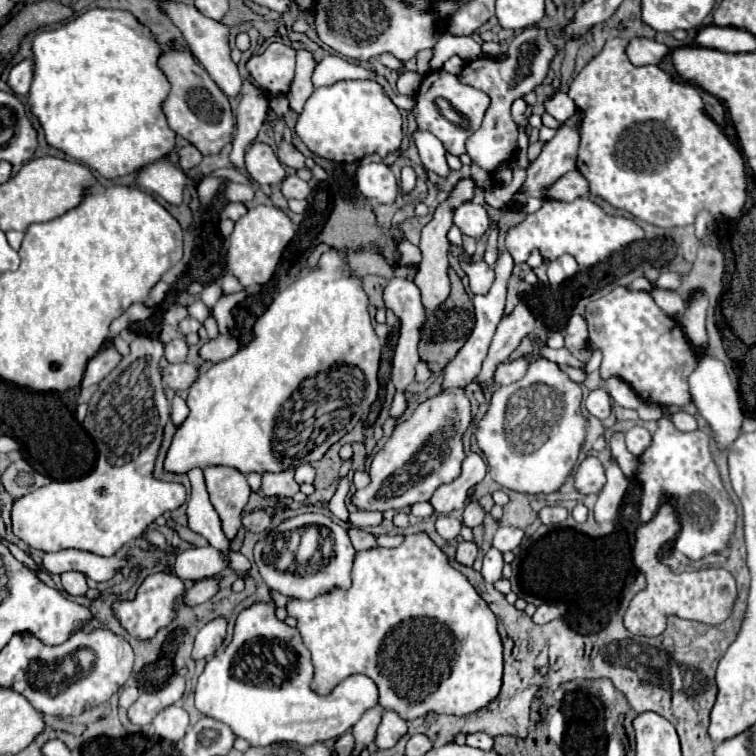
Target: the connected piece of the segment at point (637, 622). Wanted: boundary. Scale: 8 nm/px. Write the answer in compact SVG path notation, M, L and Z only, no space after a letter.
M666 497L652 521L636 529L634 545L634 565L646 577L646 589L636 593L624 615L624 627L634 635L658 637L666 629L670 615L680 619L694 619L706 625L720 625L730 617L732 605L736 601L736 581L726 569L702 569L702 573L674 573L670 567L658 561L658 539L676 539L680 531L680 521L676 507L670 497Z

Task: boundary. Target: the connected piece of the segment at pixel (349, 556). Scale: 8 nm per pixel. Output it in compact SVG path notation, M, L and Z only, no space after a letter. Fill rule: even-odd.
M302 513L296 517L290 517L286 521L282 521L276 529L272 529L264 539L260 539L254 545L254 561L260 569L262 579L266 581L266 585L274 591L280 591L286 597L294 597L294 599L314 599L322 593L328 593L334 587L340 589L348 589L350 587L350 573L352 573L352 559L354 559L354 547L348 539L348 533L344 527L336 525L332 519L328 519L326 515L320 513ZM304 525L318 525L322 531L322 541L320 541L320 557L314 557L308 563L296 563L296 559L292 561L292 557L288 559L286 565L280 565L284 553L282 553L282 537L286 531L294 531L300 529Z

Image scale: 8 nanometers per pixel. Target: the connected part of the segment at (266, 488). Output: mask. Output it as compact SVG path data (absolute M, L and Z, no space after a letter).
M294 469L262 475L262 491L266 497L292 497L298 489L300 485L294 481Z

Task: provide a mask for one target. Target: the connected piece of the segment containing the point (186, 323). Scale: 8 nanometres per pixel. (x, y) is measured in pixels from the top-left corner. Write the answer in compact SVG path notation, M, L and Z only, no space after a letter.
M186 317L186 319L182 319L182 321L178 323L178 331L180 331L182 335L196 333L200 327L202 327L202 325L200 325L200 323L198 323L194 317Z

